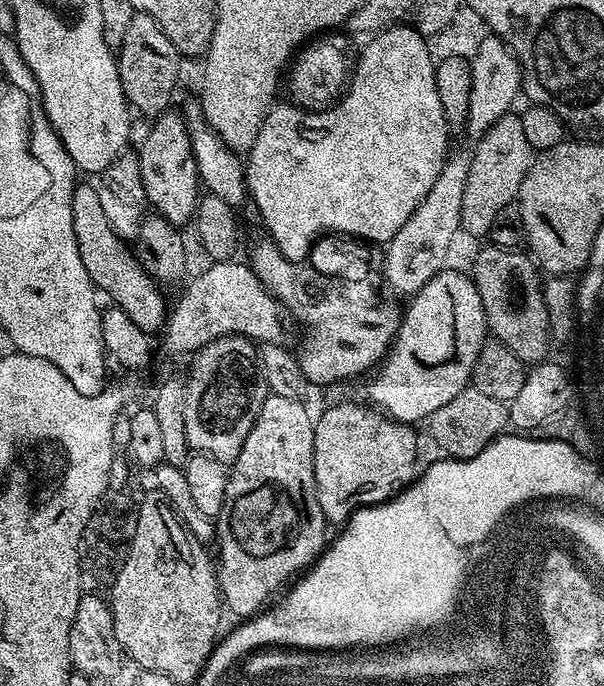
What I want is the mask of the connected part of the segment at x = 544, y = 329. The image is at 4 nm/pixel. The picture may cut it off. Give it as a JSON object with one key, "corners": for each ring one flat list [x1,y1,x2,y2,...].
{"corners":[[493,244,486,246,474,260,472,277,478,290,478,298,482,298,488,331,525,366,539,364,547,357,544,355,548,352,548,340,553,339,539,269,527,253,522,254,523,251,499,248]]}

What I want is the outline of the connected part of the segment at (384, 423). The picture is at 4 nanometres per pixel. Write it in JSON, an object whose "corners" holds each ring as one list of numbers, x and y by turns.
{"corners":[[363,403,360,404,338,404,334,408,328,408,325,410,321,416,317,415,314,420,314,474,316,475,316,493,318,494,318,506,322,506,322,514,324,515,325,521,330,524,343,525,345,521,347,521,348,517,351,516,352,513,356,512,359,508,365,506,371,506,373,504,383,504,386,500,391,500,393,496,396,495,397,492,404,491,405,488,408,487,409,484,413,483,417,479,418,476,418,468,416,472,416,431,417,429,413,427,411,424,403,424,401,420,394,420,390,416,384,415,383,412,377,410,372,406,365,406]]}

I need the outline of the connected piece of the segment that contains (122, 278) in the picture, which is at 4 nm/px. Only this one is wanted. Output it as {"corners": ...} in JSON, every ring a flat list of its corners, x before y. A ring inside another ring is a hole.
{"corners":[[77,183,72,189,72,221,74,222,74,238,78,242,78,254,82,254,82,266,86,266,86,274,90,274,92,283,96,285,101,293,108,292,108,296,115,307,120,308,144,332,156,334,163,329,165,321,169,317,169,305,164,305,164,296,161,285,153,280,149,274,136,259,133,249,125,241,121,240,112,232,110,222,106,222,106,214,102,214,102,206,98,202,98,194,95,187,90,183],[148,303,152,303,152,312,144,312,148,308]]}

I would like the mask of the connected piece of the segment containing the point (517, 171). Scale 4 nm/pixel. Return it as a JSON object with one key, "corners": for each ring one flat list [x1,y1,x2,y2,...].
{"corners":[[509,114,498,118,488,132,475,141,476,149,471,149,470,172,466,174,466,190,462,194,461,229,472,236,487,237,494,217,502,206,513,203,519,197,520,187,530,170,534,159,534,149,526,142,519,115]]}

